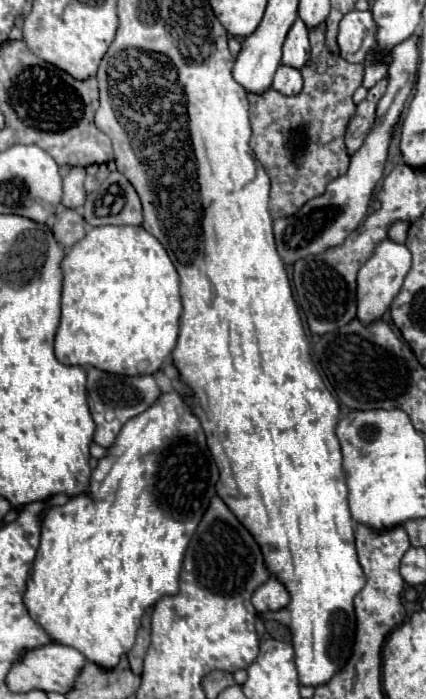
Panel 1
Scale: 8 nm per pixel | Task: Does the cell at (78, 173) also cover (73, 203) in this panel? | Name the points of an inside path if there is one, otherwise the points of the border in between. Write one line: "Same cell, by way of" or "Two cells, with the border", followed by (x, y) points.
Same cell, by way of (71, 188)

